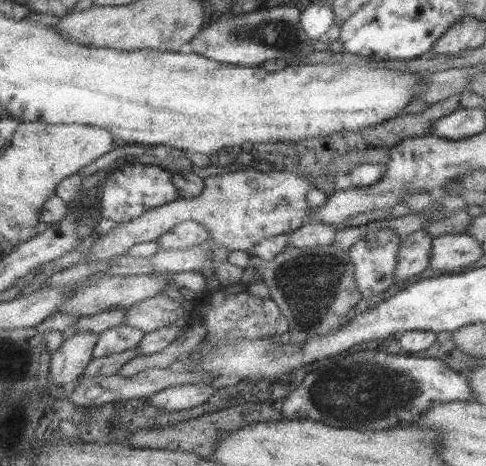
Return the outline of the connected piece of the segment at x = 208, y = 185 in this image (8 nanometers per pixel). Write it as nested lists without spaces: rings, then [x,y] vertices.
[[[250,168],[245,171],[209,175],[204,179],[205,188],[199,196],[179,197],[173,202],[148,210],[143,216],[131,222],[118,224],[111,232],[101,235],[90,248],[85,262],[105,260],[110,256],[125,254],[133,244],[156,241],[174,226],[194,220],[202,223],[211,233],[211,238],[222,246],[229,246],[230,252],[242,250],[252,256],[253,248],[263,238],[290,234],[306,225],[309,212],[305,194],[314,187],[312,178],[297,174],[293,170],[259,171]]]

